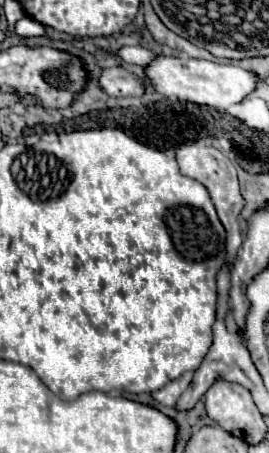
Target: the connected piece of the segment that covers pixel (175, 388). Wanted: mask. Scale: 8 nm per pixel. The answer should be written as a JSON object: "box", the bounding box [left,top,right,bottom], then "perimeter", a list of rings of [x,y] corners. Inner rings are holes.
{"box":[151,371,193,407],"perimeter":[[[189,371],[189,373],[183,373],[179,379],[171,381],[169,385],[165,385],[163,389],[159,389],[159,391],[155,391],[155,393],[151,393],[151,395],[153,395],[153,399],[159,401],[161,405],[173,407],[175,401],[179,399],[179,395],[189,387],[191,379],[193,379],[193,373],[191,373],[191,371]]]}

